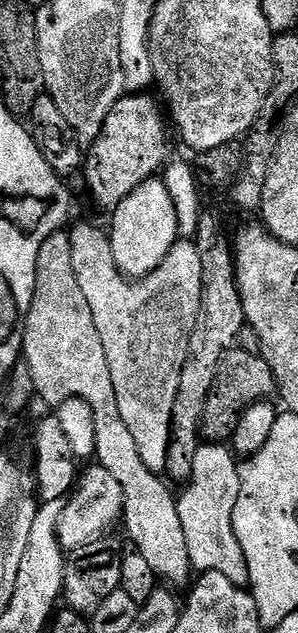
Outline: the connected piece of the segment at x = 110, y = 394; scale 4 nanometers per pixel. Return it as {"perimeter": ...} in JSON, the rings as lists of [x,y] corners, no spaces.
{"perimeter":[[[64,230],[47,237],[39,249],[35,297],[27,306],[29,312],[25,318],[21,350],[23,362],[27,369],[31,369],[31,381],[35,381],[36,398],[50,403],[53,409],[71,397],[82,399],[88,405],[95,421],[96,462],[107,469],[115,481],[119,481],[119,489],[123,491],[121,513],[123,527],[125,523],[125,531],[129,534],[128,542],[143,553],[158,580],[165,582],[166,579],[174,583],[169,584],[174,588],[183,586],[185,582],[188,584],[191,568],[187,541],[183,538],[174,492],[169,492],[170,484],[164,478],[143,465],[139,449],[119,414],[119,401],[115,397],[115,385],[111,382],[107,353],[103,353],[103,341],[99,341],[99,329],[95,329],[91,305],[87,305],[87,297],[83,297],[83,288],[75,278],[75,268],[71,265],[71,241]]]}

